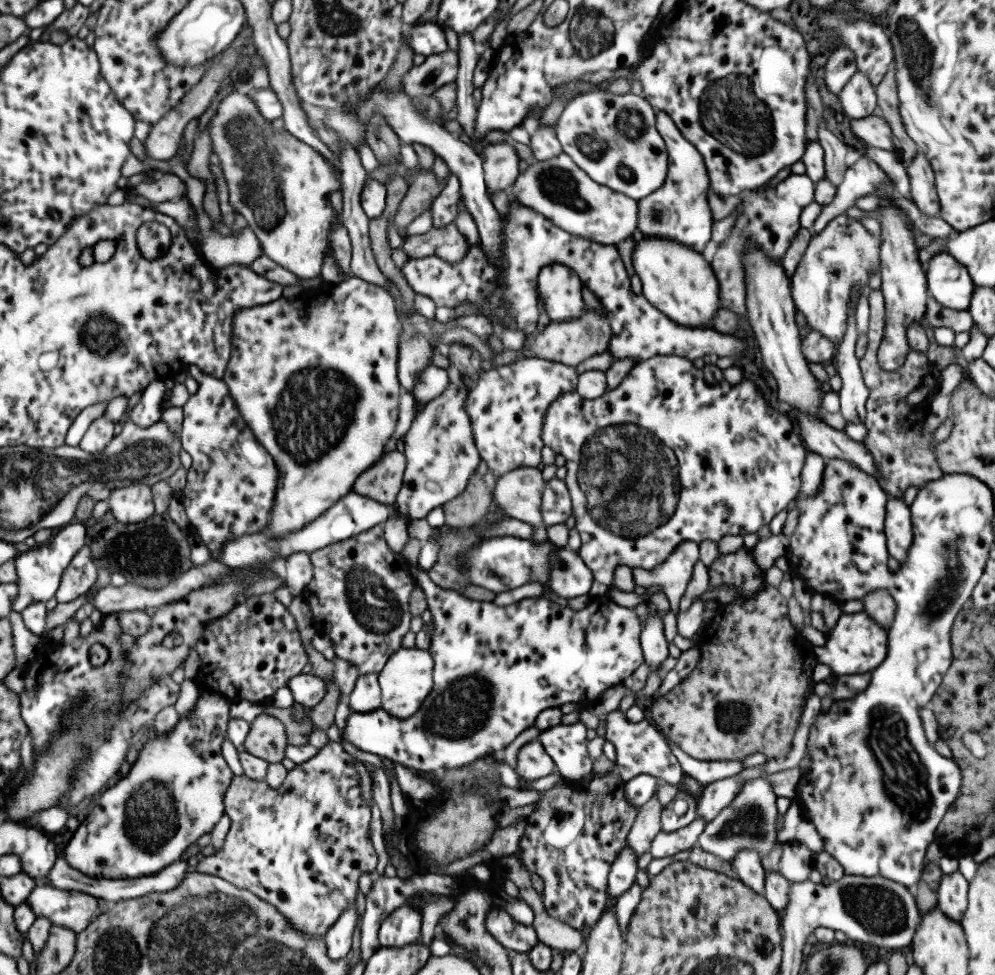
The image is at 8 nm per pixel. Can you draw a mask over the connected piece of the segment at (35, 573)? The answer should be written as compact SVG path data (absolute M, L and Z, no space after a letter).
M73 521L64 525L55 536L46 543L33 548L22 548L15 558L17 574L17 597L13 600L11 610L21 613L29 604L36 601L50 600L58 590L64 570L70 564L72 557L85 545L86 527L83 522Z

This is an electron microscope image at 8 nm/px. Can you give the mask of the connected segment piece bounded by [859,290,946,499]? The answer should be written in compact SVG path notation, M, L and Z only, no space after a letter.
M872 290L869 300L870 322L867 330L867 345L864 356L859 359L859 367L866 383L870 389L869 397L865 402L867 415L863 422L867 428L867 436L862 441L865 447L874 457L874 462L879 468L876 480L879 485L887 492L890 498L902 498L904 491L909 486L920 488L926 482L938 480L946 472L940 468L939 462L935 457L935 446L930 441L934 440L933 434L924 434L922 424L926 418L926 410L930 401L939 394L937 390L937 377L934 387L930 388L927 399L918 405L908 405L906 396L910 394L913 388L924 382L928 374L928 361L926 352L918 352L912 349L907 354L904 364L894 371L888 371L878 364L877 352L881 340L885 335L885 301L881 290Z

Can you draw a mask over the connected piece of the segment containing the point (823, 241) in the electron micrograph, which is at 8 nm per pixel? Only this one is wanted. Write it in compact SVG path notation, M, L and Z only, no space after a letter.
M838 216L828 222L827 226L815 234L802 255L796 272L790 279L791 296L794 305L806 316L808 327L821 332L826 338L840 342L845 335L850 310L850 295L855 284L864 286L871 278L875 266L881 266L881 238L872 236L858 220L850 216Z

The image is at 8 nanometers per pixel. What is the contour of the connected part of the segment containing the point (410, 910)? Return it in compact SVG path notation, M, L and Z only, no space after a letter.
M406 904L392 912L379 928L378 938L382 947L400 948L421 938L422 916L419 910Z

